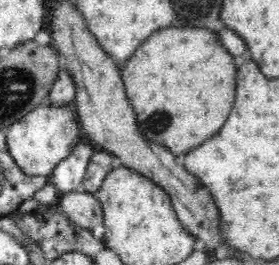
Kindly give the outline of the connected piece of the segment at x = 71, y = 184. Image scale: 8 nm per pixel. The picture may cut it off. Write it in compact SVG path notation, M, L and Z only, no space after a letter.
M80 143L70 156L61 160L48 176L56 190L65 193L81 190L90 157L94 153L92 144Z

